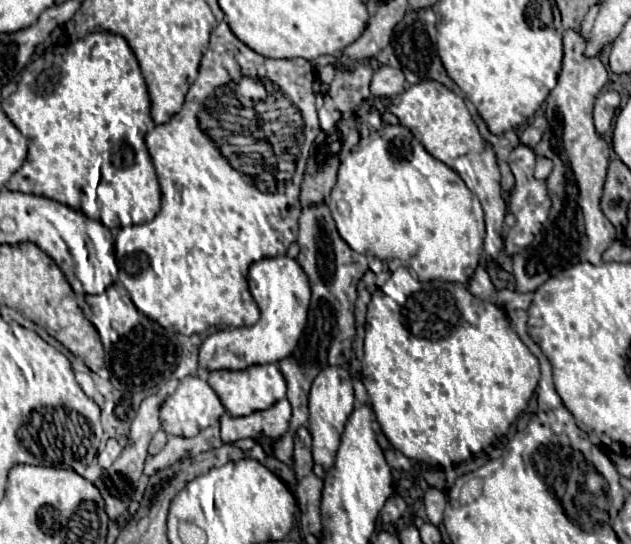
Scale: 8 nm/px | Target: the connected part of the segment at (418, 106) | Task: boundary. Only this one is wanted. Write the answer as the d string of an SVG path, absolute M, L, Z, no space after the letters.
M434 80L418 82L416 86L410 86L404 94L398 94L390 100L388 110L400 120L402 126L406 126L420 142L422 146L440 162L444 162L448 168L452 168L460 178L466 182L470 192L478 196L484 216L486 216L486 238L484 238L484 260L492 262L498 258L500 250L504 248L502 240L502 226L506 216L506 202L502 198L502 186L500 186L500 172L496 164L496 152L492 144L488 144L474 124L464 100L450 92L448 88L442 88L442 84Z

